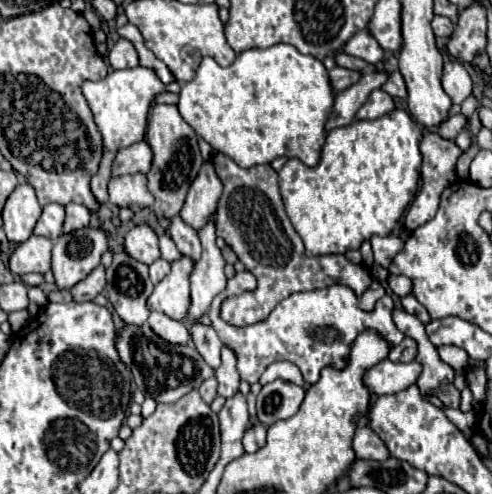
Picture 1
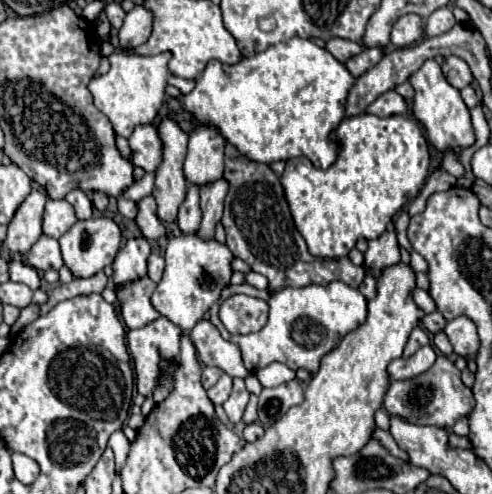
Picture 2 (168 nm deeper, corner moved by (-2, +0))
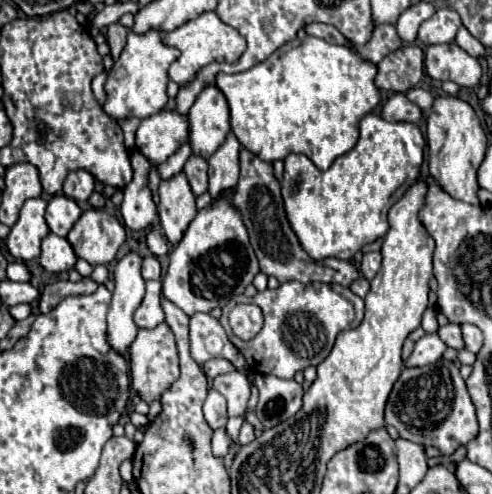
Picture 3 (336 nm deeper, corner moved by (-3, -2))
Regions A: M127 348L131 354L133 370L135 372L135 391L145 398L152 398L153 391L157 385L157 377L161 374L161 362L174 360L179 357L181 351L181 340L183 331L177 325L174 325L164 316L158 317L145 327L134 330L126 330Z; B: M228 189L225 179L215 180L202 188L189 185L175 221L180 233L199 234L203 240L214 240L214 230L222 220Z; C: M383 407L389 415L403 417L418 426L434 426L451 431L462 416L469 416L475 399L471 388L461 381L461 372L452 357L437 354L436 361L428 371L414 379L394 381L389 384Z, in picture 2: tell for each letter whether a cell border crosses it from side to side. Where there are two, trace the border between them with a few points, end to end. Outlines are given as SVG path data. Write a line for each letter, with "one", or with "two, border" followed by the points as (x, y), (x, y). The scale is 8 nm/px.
A: one
B: two, border (199, 188), (198, 203), (201, 217), (197, 233)
C: one

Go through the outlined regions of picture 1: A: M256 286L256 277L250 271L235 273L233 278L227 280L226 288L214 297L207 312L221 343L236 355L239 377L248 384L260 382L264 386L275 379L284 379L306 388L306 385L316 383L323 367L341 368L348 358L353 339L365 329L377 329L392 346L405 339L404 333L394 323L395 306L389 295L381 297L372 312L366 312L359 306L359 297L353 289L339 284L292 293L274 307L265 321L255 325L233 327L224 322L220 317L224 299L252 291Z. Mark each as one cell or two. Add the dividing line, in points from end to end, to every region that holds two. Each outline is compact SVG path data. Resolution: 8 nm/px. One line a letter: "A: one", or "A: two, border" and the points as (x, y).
A: two, border (259, 381), (258, 379), (261, 374), (273, 362), (287, 360), (297, 367), (306, 384)

